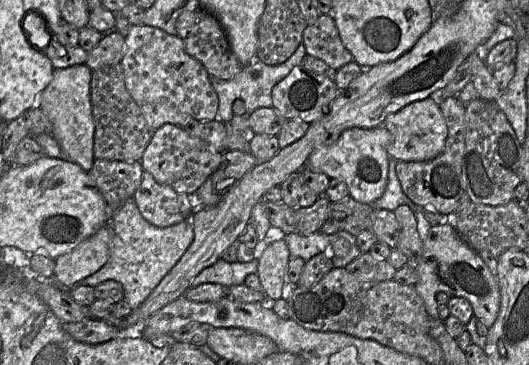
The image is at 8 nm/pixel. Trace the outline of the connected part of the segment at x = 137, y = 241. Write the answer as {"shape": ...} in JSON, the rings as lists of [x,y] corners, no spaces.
{"shape":[[[133,198],[125,201],[111,214],[112,230],[109,258],[105,265],[80,284],[95,287],[107,280],[119,282],[124,289],[124,298],[131,309],[138,308],[158,286],[166,274],[177,264],[194,239],[191,219],[169,227],[157,227],[140,213]]]}

